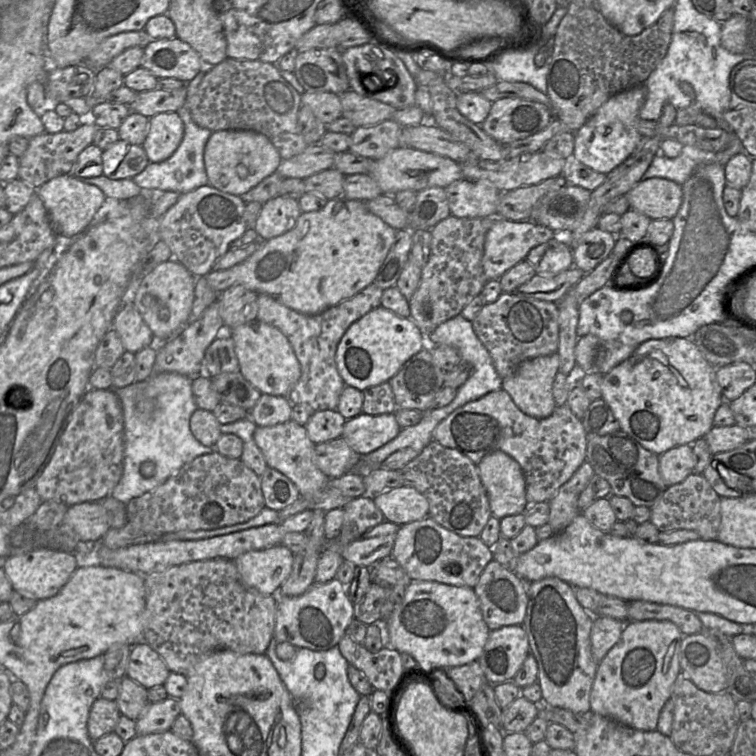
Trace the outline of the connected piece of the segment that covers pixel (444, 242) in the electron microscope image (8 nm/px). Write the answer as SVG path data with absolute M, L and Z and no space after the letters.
M448 216L438 222L431 231L431 250L428 262L422 268L421 279L417 290L409 299L410 318L419 329L428 335L439 325L461 314L462 309L476 296L480 295L488 279L482 267L484 243L487 231L490 229L494 217L458 218Z

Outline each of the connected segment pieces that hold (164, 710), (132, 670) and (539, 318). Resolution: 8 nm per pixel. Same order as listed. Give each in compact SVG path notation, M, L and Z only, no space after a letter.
M168 696L161 702L150 703L136 720L137 735L168 731L180 714L179 700L172 697Z
M141 641L132 646L126 676L148 690L163 685L169 674L163 659L147 643Z
M502 292L496 301L484 305L472 320L472 326L477 337L489 351L494 367L502 379L512 375L522 362L558 351L557 302L539 300L521 292Z

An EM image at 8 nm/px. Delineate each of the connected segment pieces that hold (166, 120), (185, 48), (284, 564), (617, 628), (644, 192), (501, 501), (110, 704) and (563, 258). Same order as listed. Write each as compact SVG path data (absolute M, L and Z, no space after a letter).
M163 112L149 118L148 134L142 147L150 162L168 159L179 147L184 124L177 112Z
M177 36L154 39L144 47L141 66L159 78L176 78L185 83L204 68L199 54Z
M283 545L246 552L234 561L242 582L266 595L277 595L292 571L294 554Z
M608 616L594 617L590 632L591 651L596 662L600 663L605 655L620 640L625 622Z
M660 177L640 180L625 196L631 209L648 216L652 220L672 220L683 199L681 185Z
M503 451L485 455L477 465L481 482L488 495L492 515L498 519L524 513L528 507L526 482L520 464Z
M99 697L93 703L87 722L87 729L93 741L114 732L121 716L118 704L114 700Z
M564 236L554 238L532 248L526 260L533 266L537 274L553 276L571 268L574 264L571 246Z

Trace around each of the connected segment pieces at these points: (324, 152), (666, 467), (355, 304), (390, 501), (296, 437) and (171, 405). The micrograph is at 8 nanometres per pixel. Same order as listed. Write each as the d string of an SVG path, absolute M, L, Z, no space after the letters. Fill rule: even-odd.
M322 144L311 145L300 154L282 160L276 170L284 179L306 179L334 166L336 153Z
M689 444L676 446L659 455L659 472L667 487L694 473L695 464L696 456Z
M372 283L353 297L316 315L297 312L268 294L258 293L257 319L278 328L287 337L301 366L301 376L288 396L292 404L308 404L314 411L337 409L346 386L337 369L337 346L352 323L381 306L383 292Z
M398 486L374 496L386 521L399 526L429 517L429 502L417 489Z
M292 420L274 426L257 426L254 440L261 449L268 466L287 476L297 486L301 496L320 493L327 487L330 478L315 463L316 444L308 437L305 426Z
M154 373L148 380L133 382L117 389L124 416L124 460L120 481L111 497L125 505L165 483L185 464L196 457L212 453L214 447L202 445L190 429L190 418L198 406L192 392L193 378L176 373ZM145 462L155 464L155 473L146 478L141 474Z

